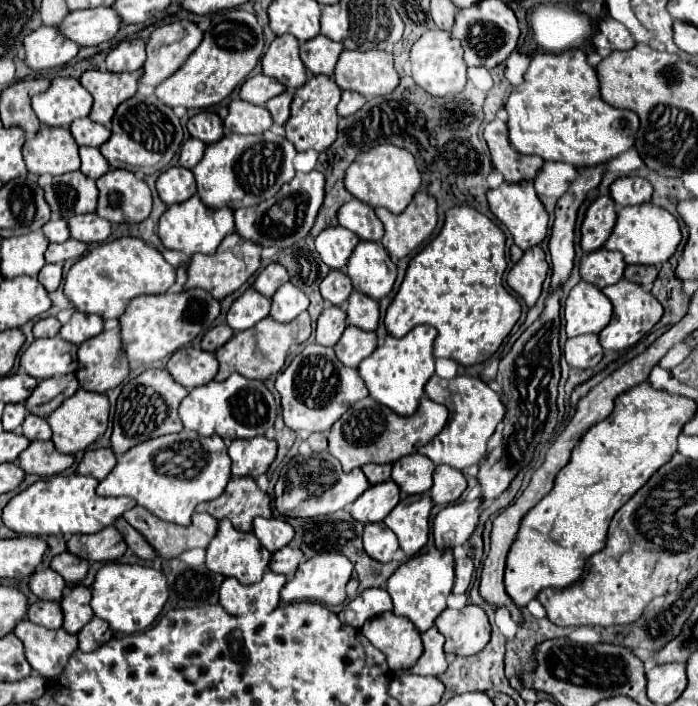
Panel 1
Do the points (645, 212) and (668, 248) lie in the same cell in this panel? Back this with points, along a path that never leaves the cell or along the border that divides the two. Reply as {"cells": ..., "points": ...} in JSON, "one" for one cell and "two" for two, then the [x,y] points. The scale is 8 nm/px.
{"cells":"one","points":[[663,233]]}

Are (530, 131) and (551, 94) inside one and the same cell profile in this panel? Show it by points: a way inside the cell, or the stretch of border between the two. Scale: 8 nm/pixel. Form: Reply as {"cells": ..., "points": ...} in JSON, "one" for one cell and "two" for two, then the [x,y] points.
{"cells":"one","points":[[538,104]]}

